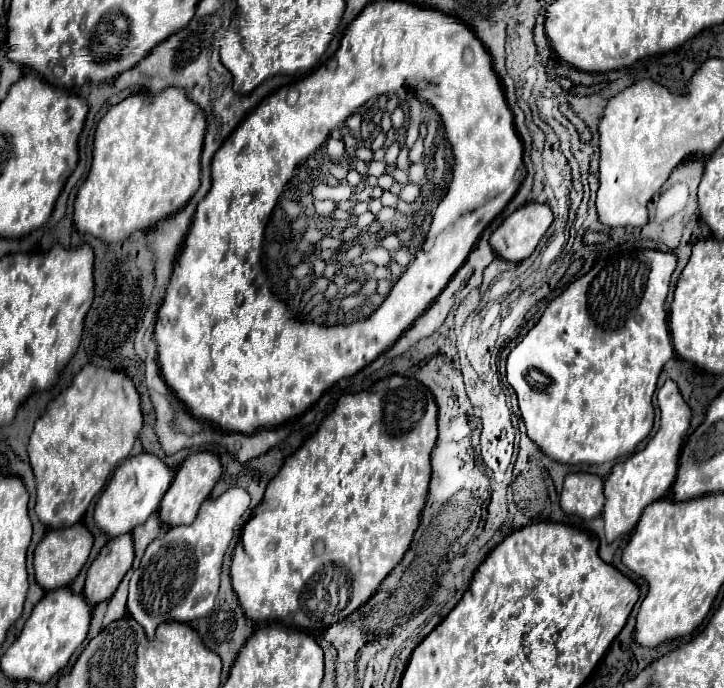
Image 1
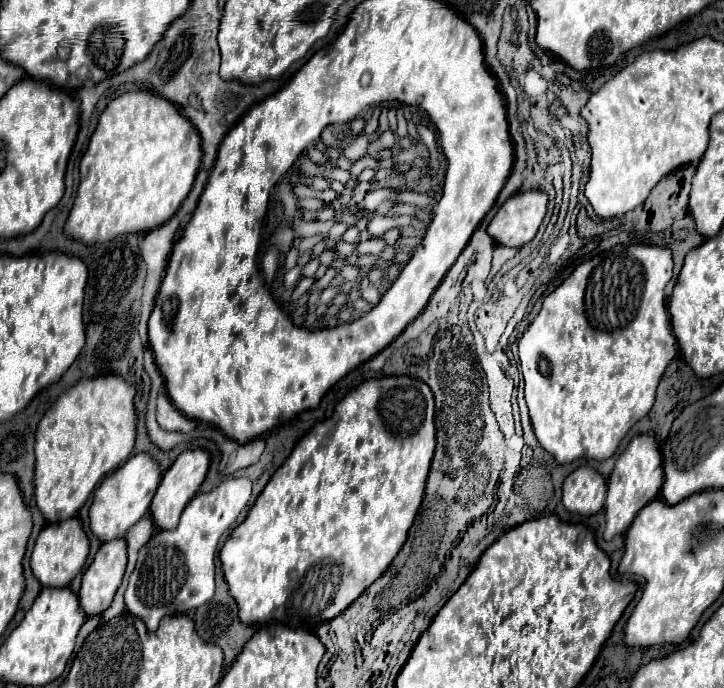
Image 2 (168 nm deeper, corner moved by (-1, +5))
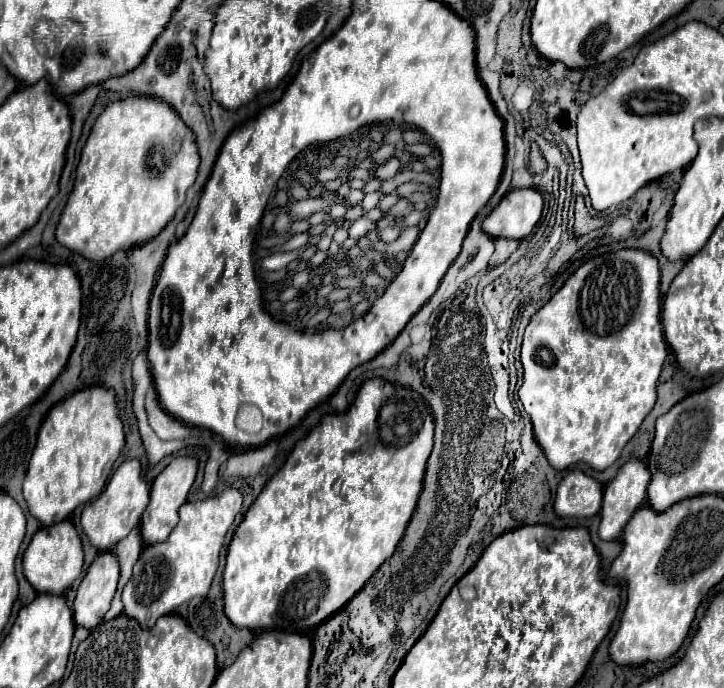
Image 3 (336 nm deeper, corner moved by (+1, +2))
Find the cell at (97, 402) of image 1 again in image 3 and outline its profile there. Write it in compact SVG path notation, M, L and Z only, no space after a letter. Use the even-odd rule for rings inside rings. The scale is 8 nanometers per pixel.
M81 389L55 405L39 429L37 445L23 481L23 497L29 505L29 513L43 525L53 525L67 519L75 507L95 499L103 491L123 445L123 423L111 389Z

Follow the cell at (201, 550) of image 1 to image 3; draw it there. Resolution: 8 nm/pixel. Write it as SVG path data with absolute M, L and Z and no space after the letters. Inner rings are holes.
M225 489L217 497L185 503L179 509L179 525L171 531L169 539L145 547L135 563L133 577L121 593L125 615L137 619L143 629L151 629L161 615L173 613L181 603L193 597L205 597L219 565L219 551L225 535L241 505L243 497L237 489Z

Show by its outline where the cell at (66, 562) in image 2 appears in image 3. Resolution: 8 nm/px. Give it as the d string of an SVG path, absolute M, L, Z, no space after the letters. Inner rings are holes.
M59 521L51 527L41 527L23 553L23 573L37 593L63 595L65 589L81 575L83 547L81 539L69 521Z

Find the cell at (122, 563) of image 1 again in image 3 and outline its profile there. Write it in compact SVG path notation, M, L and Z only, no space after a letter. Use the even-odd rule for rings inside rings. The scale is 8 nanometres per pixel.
M101 553L89 565L73 603L73 619L79 627L93 629L109 611L119 581L119 561L113 553Z

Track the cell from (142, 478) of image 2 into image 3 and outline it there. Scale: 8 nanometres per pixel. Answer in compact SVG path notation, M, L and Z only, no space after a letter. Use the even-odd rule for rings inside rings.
M127 459L115 469L105 491L83 509L81 527L93 547L97 547L99 551L111 551L125 535L129 535L131 529L139 525L141 513L145 511L147 503L149 503L149 485L141 475L141 463L139 459Z

